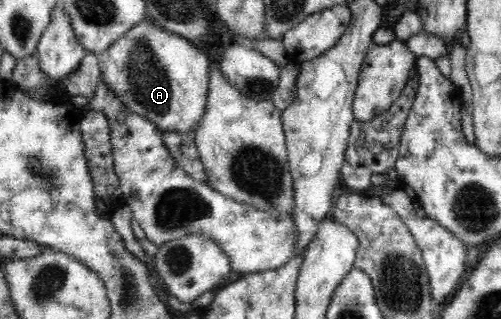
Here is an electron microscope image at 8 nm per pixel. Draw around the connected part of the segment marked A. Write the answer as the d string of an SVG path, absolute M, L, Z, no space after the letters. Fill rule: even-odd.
M147 17L116 39L98 62L101 79L130 111L148 118L161 131L193 135L198 129L206 111L210 61L191 40L156 26Z

